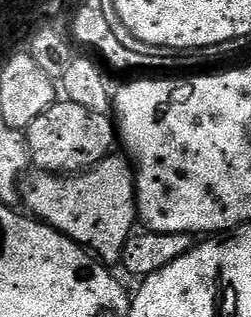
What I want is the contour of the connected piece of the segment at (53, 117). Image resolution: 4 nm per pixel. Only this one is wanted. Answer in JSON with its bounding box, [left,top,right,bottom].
[25,101,117,173]

